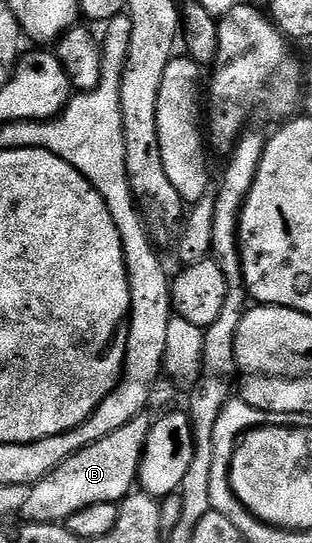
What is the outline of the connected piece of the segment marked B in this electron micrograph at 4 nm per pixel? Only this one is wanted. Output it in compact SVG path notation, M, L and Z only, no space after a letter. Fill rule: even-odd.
M143 412L136 416L124 428L116 428L112 436L96 440L88 448L68 456L47 478L42 478L30 487L30 495L24 504L21 517L26 522L65 523L76 512L101 502L121 503L135 489L138 481L138 468L142 463L142 454L146 451L146 441L155 419Z

